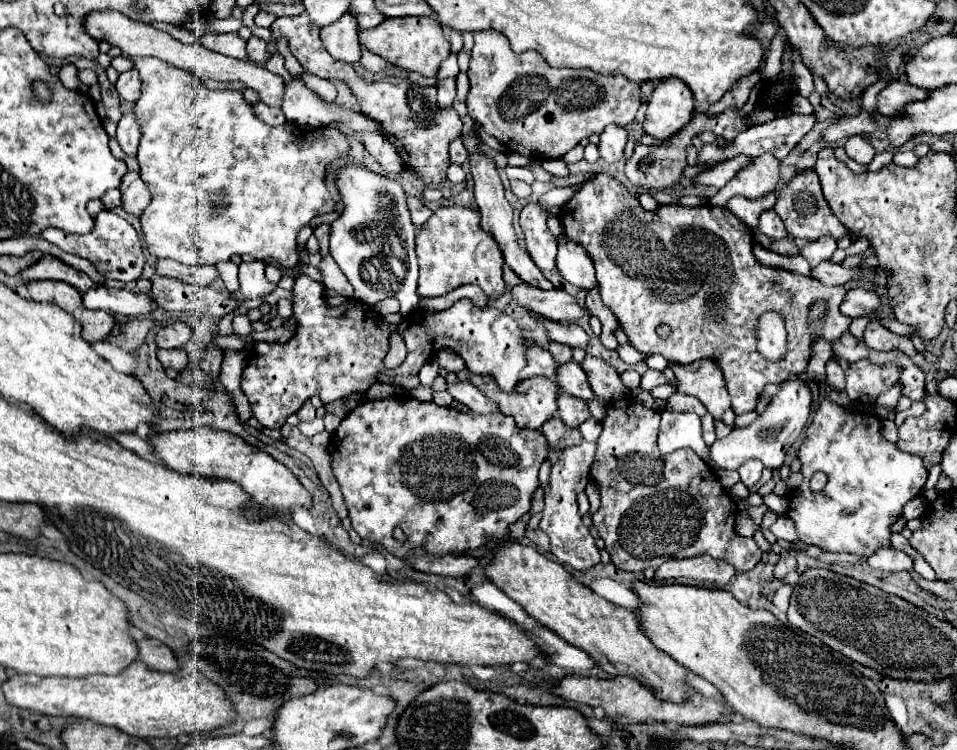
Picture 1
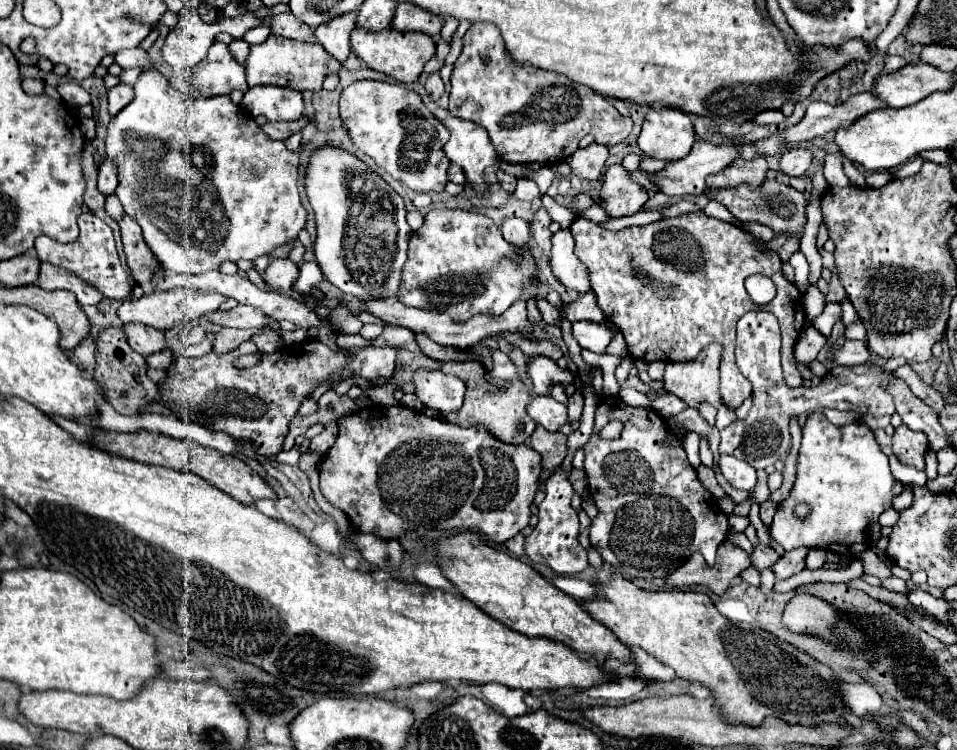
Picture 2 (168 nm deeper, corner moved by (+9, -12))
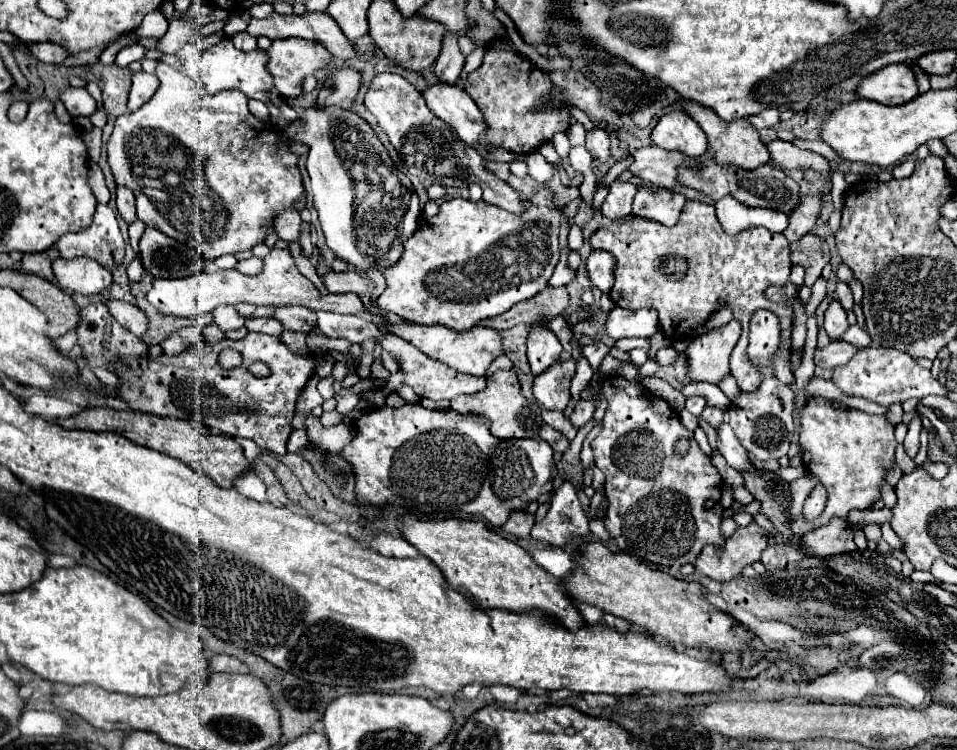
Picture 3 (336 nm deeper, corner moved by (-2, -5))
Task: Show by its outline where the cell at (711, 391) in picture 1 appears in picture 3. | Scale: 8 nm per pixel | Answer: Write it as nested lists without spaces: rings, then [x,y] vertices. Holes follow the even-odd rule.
[[[733,319],[727,325],[693,339],[687,347],[689,377],[693,381],[719,383],[725,375],[729,375],[729,355],[737,345],[739,335],[741,325]]]

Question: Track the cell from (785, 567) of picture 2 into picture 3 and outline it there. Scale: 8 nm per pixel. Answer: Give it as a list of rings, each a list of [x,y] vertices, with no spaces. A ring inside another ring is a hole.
[[[833,517],[827,525],[813,529],[811,533],[805,533],[801,541],[805,555],[827,557],[857,551],[857,545],[853,543],[853,529],[845,521],[839,521],[839,517]]]

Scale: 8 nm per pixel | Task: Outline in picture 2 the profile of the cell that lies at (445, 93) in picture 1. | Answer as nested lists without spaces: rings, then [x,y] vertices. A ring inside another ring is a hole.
[[[432,74],[428,80],[426,80],[426,94],[430,96],[432,102],[438,102],[440,96],[444,94],[444,82],[438,74]]]

